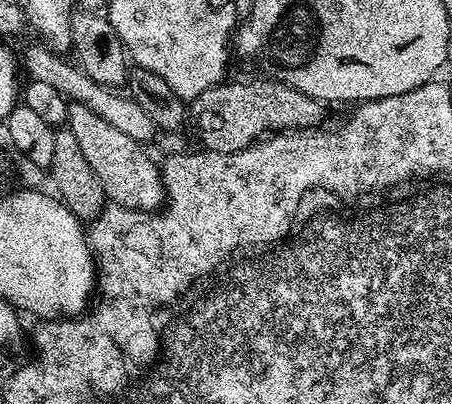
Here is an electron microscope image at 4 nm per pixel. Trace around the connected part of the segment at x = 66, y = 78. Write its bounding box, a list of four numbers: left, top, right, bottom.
[18,41,158,145]

